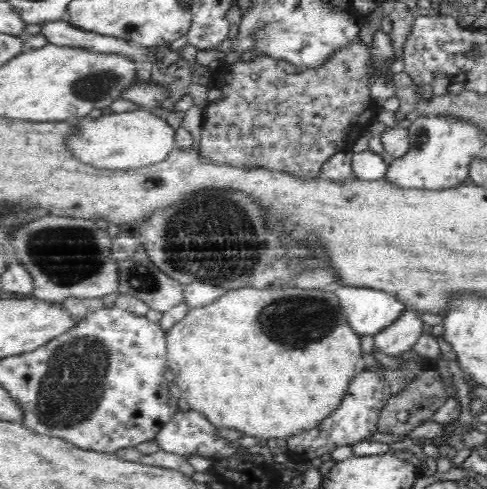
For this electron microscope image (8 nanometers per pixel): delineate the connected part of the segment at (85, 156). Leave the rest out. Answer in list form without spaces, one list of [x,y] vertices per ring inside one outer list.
[[[135,109],[129,112],[101,115],[98,118],[86,116],[73,121],[76,136],[68,140],[72,144],[72,154],[94,168],[116,168],[129,170],[156,164],[168,158],[169,152],[176,147],[174,134],[165,117],[156,116],[147,110]]]

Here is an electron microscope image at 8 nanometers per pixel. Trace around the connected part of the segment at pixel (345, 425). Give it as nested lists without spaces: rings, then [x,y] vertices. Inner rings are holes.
[[[404,352],[402,358],[408,360],[408,364],[404,366],[402,372],[386,372],[384,370],[382,374],[376,374],[370,370],[366,370],[366,372],[362,370],[360,374],[354,374],[352,380],[349,381],[348,390],[344,392],[340,406],[328,418],[318,422],[314,428],[302,430],[296,436],[288,436],[286,438],[287,448],[296,454],[304,454],[306,458],[318,458],[326,452],[332,452],[336,446],[364,441],[364,438],[377,432],[377,424],[384,404],[410,386],[418,378],[419,372],[435,369],[434,364],[430,364],[430,359],[420,358],[414,352]]]

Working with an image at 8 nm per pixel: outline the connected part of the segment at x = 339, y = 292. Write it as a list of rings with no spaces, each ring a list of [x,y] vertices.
[[[340,284],[334,288],[334,294],[338,296],[347,323],[360,336],[374,337],[406,309],[395,296],[380,289]]]

